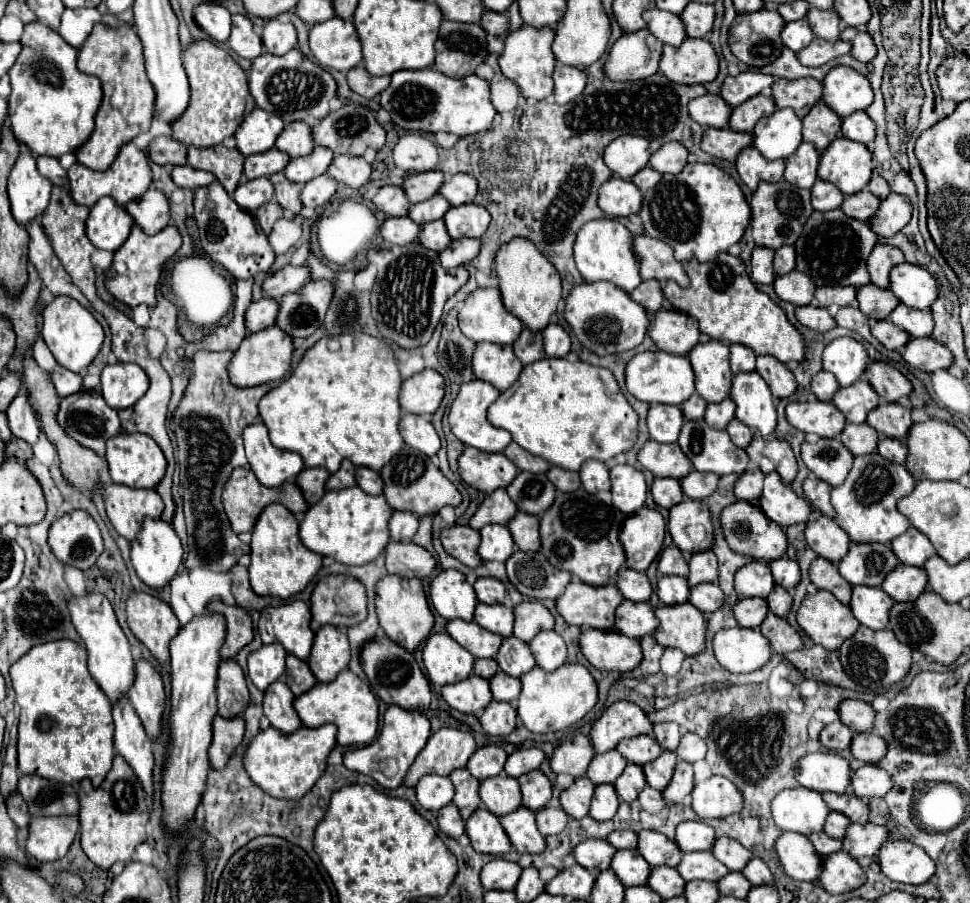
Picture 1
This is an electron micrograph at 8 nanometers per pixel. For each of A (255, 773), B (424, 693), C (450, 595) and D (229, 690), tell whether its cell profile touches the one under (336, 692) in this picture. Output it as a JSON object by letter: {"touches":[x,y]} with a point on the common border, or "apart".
{"A":{"touches":[324,724]},"B":{"touches":[372,690]},"C":"apart","D":"apart"}

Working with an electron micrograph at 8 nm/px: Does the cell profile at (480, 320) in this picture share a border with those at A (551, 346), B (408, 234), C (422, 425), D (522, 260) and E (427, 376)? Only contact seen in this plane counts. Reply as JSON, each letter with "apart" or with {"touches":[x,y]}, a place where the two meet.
{"A":"apart","B":"apart","C":"apart","D":{"touches":[507,310]},"E":"apart"}

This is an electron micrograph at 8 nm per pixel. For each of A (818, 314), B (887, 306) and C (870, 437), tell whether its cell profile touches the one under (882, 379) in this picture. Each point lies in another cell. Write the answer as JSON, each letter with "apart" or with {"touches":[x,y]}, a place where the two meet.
{"A":"apart","B":"apart","C":"apart"}

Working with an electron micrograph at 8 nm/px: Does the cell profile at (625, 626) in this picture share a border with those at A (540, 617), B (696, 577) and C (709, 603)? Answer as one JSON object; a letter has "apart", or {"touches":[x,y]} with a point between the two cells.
{"A":"apart","B":"apart","C":"apart"}

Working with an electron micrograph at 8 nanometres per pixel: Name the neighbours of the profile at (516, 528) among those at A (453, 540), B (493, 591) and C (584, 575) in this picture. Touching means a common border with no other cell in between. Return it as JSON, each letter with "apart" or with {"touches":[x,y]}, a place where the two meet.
{"A":"apart","B":"apart","C":{"touches":[539,532]}}

